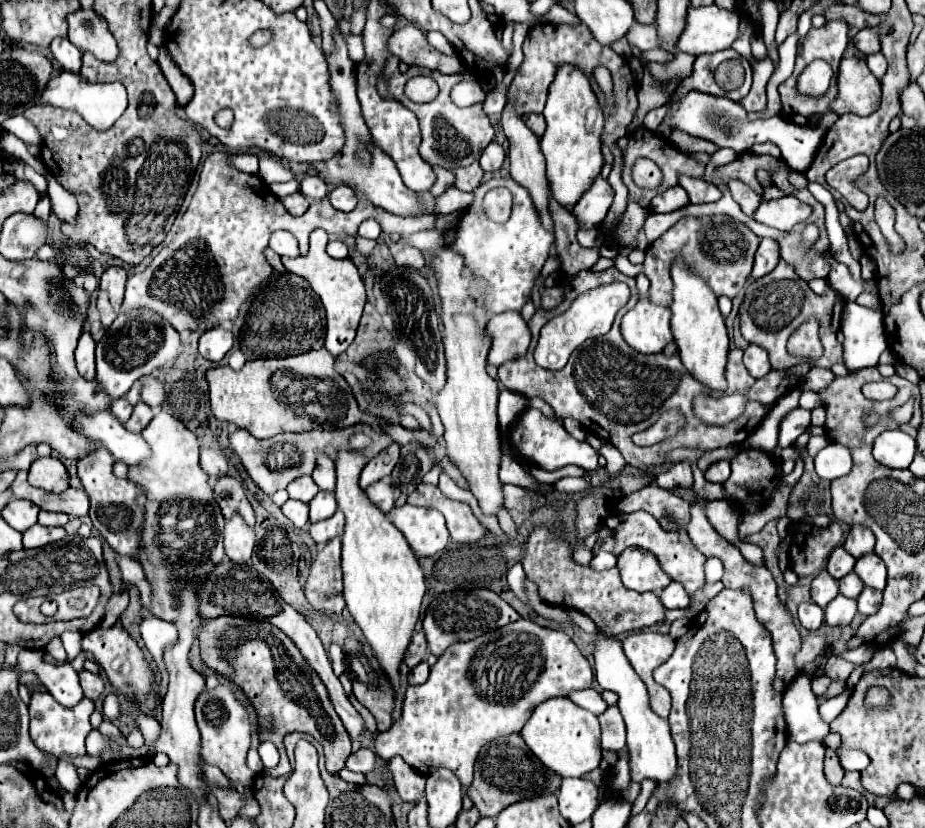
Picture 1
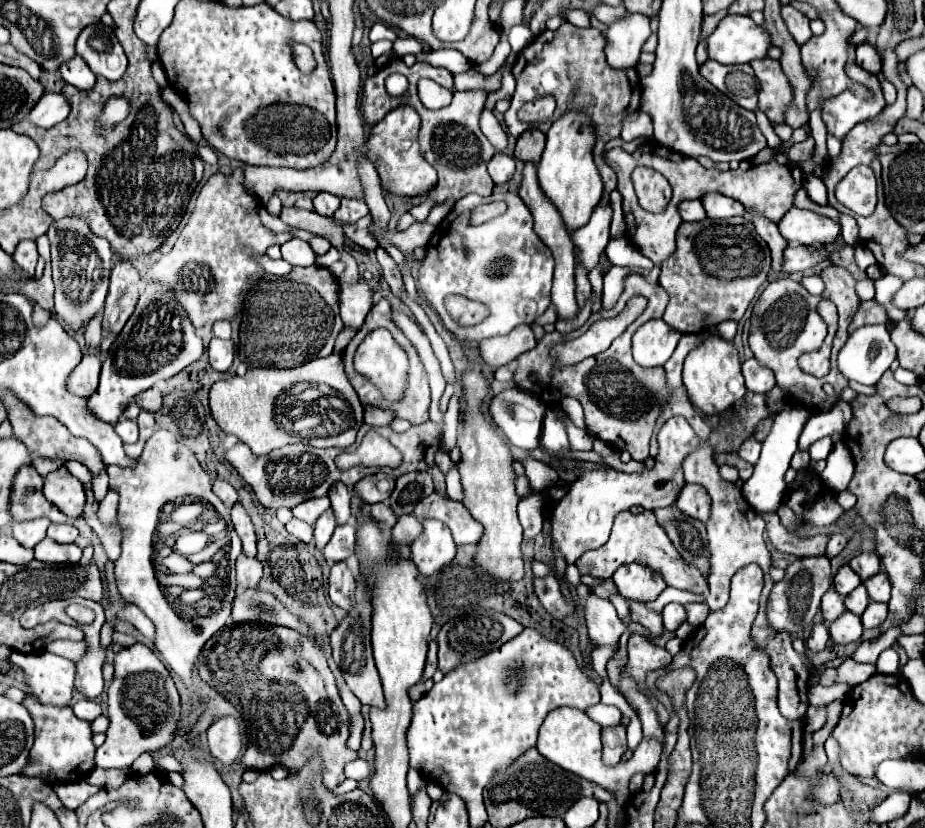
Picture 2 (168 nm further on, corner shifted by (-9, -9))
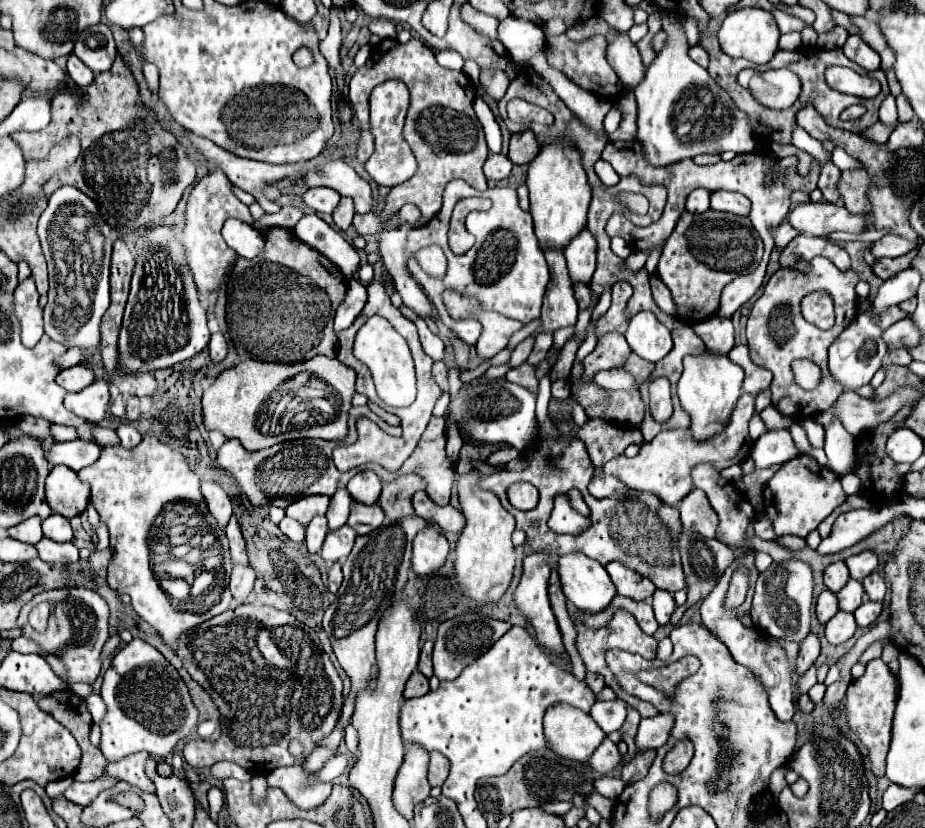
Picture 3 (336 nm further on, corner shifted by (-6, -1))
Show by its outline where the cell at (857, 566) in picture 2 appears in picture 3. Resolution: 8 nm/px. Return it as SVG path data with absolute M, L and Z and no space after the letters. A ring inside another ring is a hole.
M863 551L859 555L851 555L845 563L847 563L849 571L851 571L851 579L857 579L857 581L871 575L879 565L877 555L873 551Z

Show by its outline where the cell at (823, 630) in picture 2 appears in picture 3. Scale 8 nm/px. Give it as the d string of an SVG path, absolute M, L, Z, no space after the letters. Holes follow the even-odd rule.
M811 631L811 633L805 637L805 641L801 643L801 647L799 647L797 673L803 675L803 673L815 663L817 657L819 657L819 637L817 637L817 633Z

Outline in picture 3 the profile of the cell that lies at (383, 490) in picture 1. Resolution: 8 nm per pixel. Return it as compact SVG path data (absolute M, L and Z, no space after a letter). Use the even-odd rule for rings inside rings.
M353 503L351 505L351 513L349 513L349 525L359 533L359 535L367 535L371 531L375 531L377 527L381 527L385 521L385 513L381 507L377 507L377 503L373 505L363 505L363 503Z

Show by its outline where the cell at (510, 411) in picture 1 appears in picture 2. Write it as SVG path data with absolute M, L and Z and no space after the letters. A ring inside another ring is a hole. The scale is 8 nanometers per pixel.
M518 387L504 389L490 401L490 415L510 445L534 451L540 443L546 403Z

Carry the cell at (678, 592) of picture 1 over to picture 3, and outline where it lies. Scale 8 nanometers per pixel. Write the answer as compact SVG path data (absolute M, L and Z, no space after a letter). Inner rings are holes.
M657 589L653 593L653 611L655 611L655 617L657 617L657 623L659 625L667 625L673 611L675 611L675 599L669 591L661 591Z

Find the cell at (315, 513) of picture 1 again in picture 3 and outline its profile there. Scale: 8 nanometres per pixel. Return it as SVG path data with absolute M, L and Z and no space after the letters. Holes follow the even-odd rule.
M323 515L313 517L313 521L307 525L307 539L305 539L309 553L319 553L319 549L321 549L323 539L325 539L327 533L329 533L327 519Z

